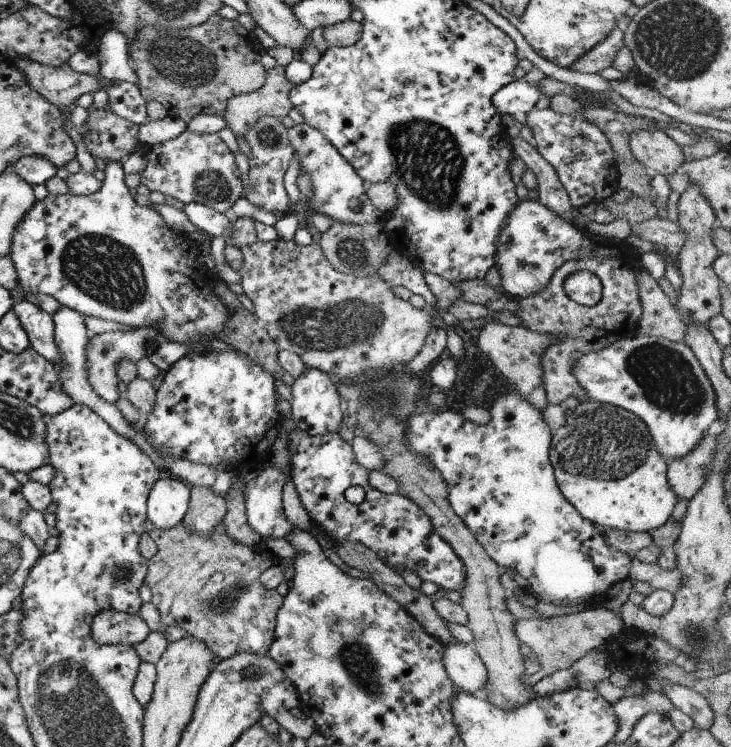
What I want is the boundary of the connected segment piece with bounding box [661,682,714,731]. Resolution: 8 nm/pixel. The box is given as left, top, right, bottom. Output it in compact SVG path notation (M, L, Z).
M668 682L662 687L661 694L665 695L673 708L691 717L693 729L708 730L714 721L714 714L708 702L694 690Z

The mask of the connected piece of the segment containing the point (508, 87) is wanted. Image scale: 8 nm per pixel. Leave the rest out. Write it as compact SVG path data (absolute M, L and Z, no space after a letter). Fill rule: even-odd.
M514 79L494 92L491 104L500 115L514 116L519 113L523 117L529 109L535 107L539 97L540 90L537 86L524 80Z

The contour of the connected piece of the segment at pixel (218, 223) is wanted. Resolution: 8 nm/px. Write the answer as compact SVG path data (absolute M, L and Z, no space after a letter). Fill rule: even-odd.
M198 202L184 204L182 211L197 231L212 238L223 236L226 242L230 240L232 225L229 224L224 213L215 212L212 208Z

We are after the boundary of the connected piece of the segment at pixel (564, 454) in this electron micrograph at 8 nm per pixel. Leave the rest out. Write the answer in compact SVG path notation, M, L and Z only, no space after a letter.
M581 401L575 408L564 412L565 424L555 428L551 432L551 444L548 450L548 459L552 466L552 473L555 477L556 485L569 504L585 519L593 524L597 524L599 529L617 529L627 532L647 533L654 531L657 527L665 524L671 517L671 510L677 502L676 494L671 490L666 479L666 461L657 452L656 446L652 442L651 435L645 423L632 412L623 410L613 405L600 403L597 401Z

